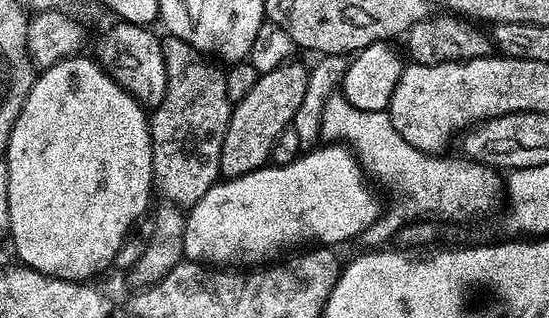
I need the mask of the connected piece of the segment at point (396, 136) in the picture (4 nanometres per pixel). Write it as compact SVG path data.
M325 54L316 60L318 61L314 65L312 63L307 72L304 97L290 125L296 129L300 141L314 139L320 131L322 115L323 140L349 147L367 176L375 175L380 182L387 183L399 195L398 204L365 230L364 239L370 245L385 244L382 242L386 238L389 240L400 226L415 217L443 215L446 219L466 219L469 215L484 214L497 201L504 183L500 177L498 180L499 172L495 168L475 163L465 157L441 159L441 154L417 151L415 147L408 145L408 141L404 141L404 137L400 137L400 133L396 133L385 110L366 112L364 109L354 108L338 93L334 93L327 101L330 93L333 89L335 92L341 82L347 60L342 55Z

